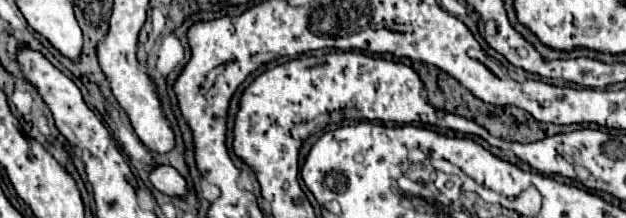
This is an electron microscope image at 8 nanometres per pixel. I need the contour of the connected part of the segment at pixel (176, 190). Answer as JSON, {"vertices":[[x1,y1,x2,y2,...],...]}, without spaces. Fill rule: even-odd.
{"vertices":[[167,165,153,167,149,179,165,195,177,195,177,197,181,197,187,191,185,179,173,167,167,167]]}

